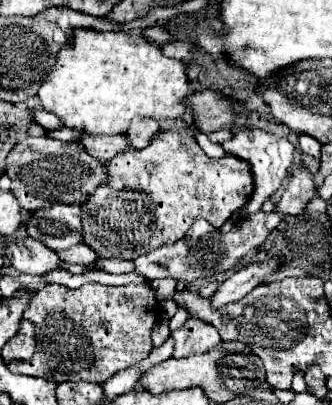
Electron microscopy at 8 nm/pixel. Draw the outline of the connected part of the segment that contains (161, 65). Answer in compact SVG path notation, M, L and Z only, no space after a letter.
M76 29L72 43L60 49L52 73L48 73L48 79L38 87L36 95L42 103L42 109L54 113L64 123L64 127L80 129L88 135L118 135L128 129L128 123L134 117L152 117L156 121L184 117L188 107L182 103L182 99L190 93L194 93L194 89L186 77L186 63L164 57L162 49L148 43L142 35Z

